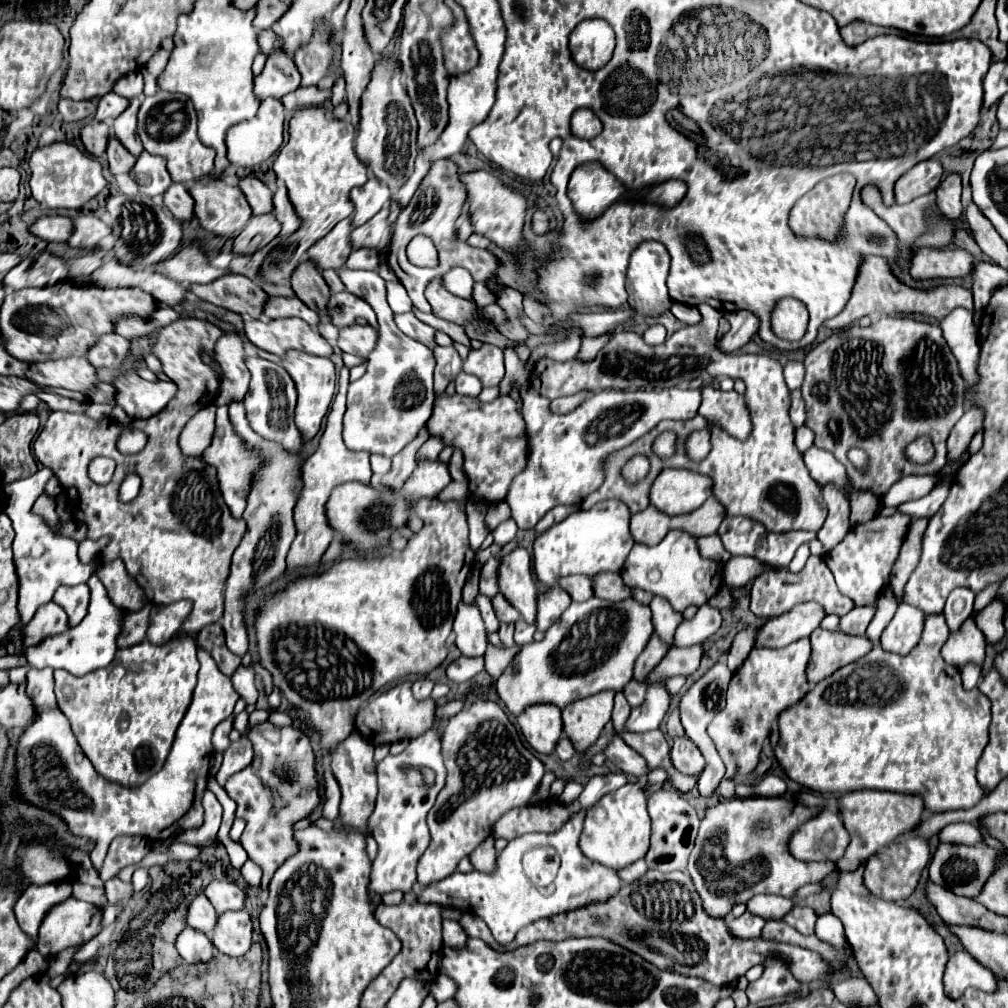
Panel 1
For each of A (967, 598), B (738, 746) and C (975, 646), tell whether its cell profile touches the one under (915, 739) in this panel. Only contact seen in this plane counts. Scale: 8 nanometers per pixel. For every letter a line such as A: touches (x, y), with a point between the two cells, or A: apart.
A: touches (946, 623)
B: touches (793, 704)
C: touches (942, 655)

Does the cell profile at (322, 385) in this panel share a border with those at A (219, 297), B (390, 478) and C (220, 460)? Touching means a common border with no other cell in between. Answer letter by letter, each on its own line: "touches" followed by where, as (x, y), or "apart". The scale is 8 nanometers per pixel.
A: apart
B: apart
C: apart

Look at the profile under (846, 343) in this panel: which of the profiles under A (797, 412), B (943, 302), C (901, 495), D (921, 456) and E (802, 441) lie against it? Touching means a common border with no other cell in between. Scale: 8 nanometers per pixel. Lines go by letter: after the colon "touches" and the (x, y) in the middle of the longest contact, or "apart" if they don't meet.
A: touches (804, 408)
B: touches (899, 314)
C: touches (910, 474)
D: touches (912, 441)
E: touches (813, 431)

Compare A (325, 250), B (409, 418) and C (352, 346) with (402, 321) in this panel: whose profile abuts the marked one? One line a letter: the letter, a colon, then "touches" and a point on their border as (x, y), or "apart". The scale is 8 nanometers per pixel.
A: apart
B: touches (408, 335)
C: apart

